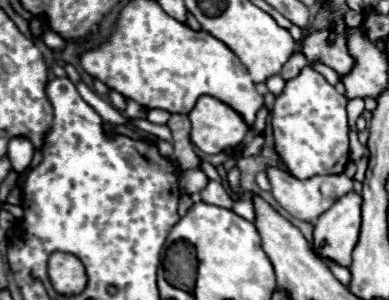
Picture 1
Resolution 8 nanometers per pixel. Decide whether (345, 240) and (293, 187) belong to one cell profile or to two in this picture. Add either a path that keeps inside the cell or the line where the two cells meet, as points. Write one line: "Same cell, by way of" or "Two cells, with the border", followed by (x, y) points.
Two cells, with the border (313, 222), (321, 216), (321, 213), (329, 210), (336, 203), (336, 200), (343, 198), (346, 194), (353, 191)

